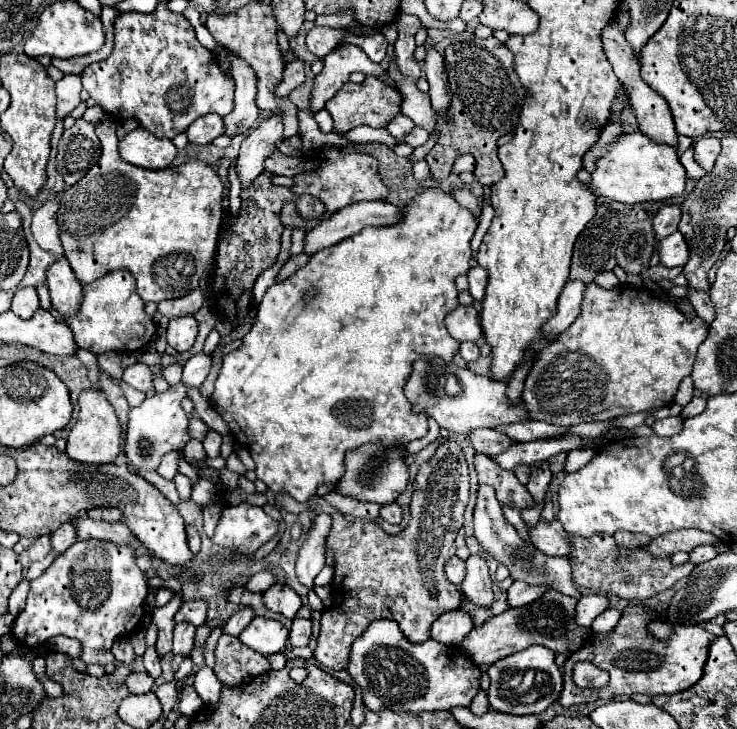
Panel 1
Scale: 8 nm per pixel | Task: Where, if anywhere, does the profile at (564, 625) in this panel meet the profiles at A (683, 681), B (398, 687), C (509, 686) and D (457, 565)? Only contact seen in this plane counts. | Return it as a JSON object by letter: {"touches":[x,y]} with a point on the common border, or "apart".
{"A":{"touches":[581,646]},"B":{"touches":[468,656]},"C":{"touches":[524,649]},"D":"apart"}

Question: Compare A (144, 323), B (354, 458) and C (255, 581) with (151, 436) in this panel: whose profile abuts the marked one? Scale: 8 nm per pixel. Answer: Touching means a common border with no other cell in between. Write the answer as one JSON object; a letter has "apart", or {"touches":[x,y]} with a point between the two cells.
{"A":"apart","B":"apart","C":"apart"}

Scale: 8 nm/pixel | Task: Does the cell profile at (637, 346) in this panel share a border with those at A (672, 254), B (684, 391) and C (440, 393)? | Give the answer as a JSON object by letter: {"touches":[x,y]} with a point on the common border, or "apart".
{"A":"apart","B":{"touches":[678,386]},"C":{"touches":[527,409]}}

